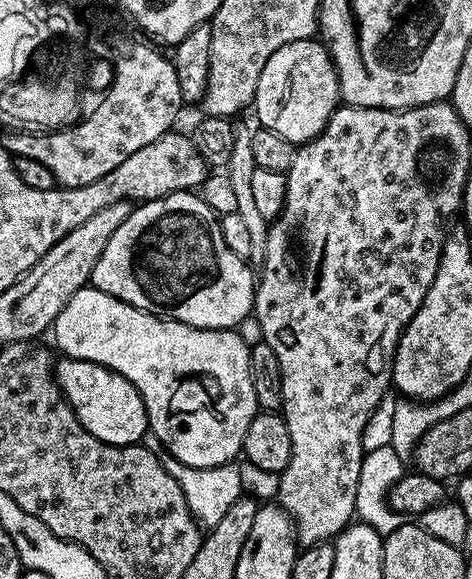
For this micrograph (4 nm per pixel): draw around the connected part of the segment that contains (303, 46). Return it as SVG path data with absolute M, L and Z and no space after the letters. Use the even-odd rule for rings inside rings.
M310 38L287 42L287 46L279 46L279 50L267 58L267 66L263 66L259 74L252 107L257 108L256 123L260 127L300 146L324 132L340 100L337 67L320 39Z

